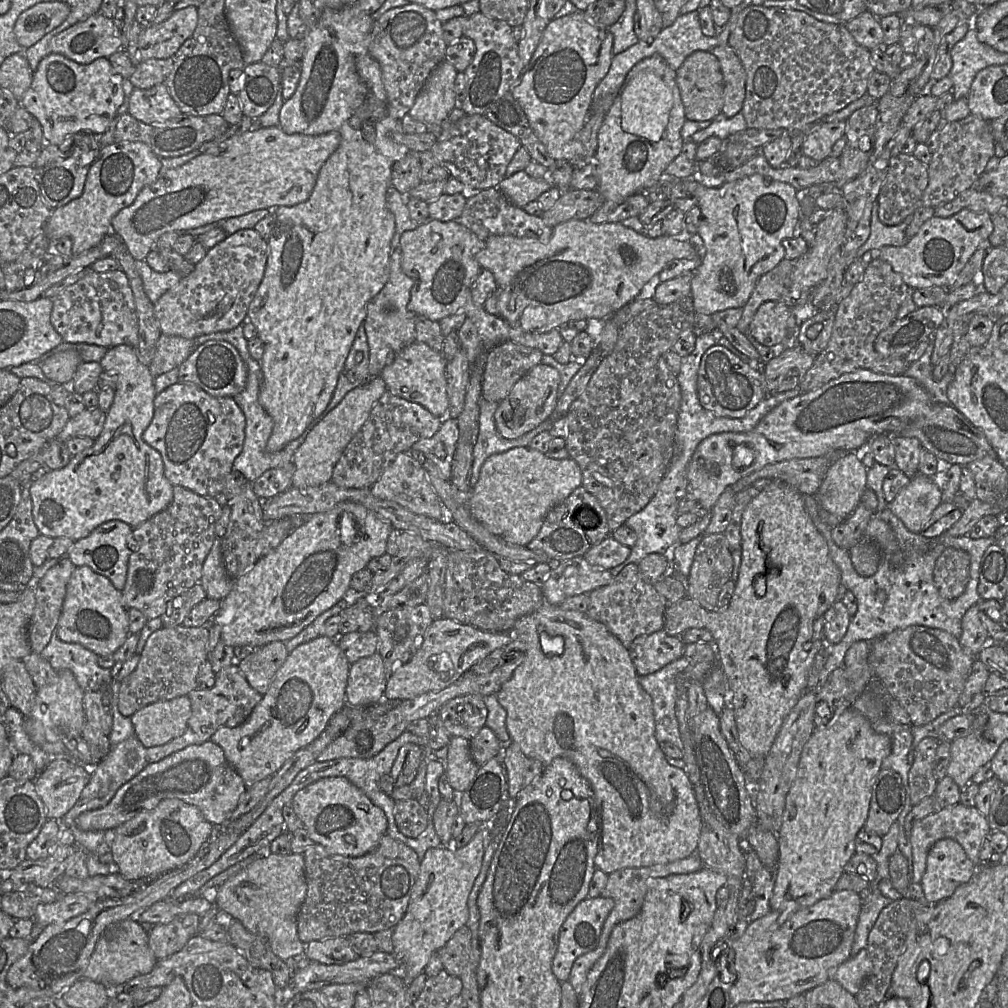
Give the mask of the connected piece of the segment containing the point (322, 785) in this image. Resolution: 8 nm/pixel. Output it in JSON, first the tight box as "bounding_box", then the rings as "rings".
{"bounding_box":[290,777,388,856],"rings":[[[345,777],[319,779],[299,790],[290,805],[313,842],[334,854],[363,856],[386,835],[388,822],[384,812]]]}

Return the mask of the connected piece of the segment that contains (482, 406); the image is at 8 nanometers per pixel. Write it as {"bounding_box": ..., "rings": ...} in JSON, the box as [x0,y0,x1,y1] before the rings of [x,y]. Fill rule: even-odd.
{"bounding_box":[469,400,538,488],"rings":[[[479,400],[479,427],[473,447],[473,462],[469,477],[470,488],[478,482],[481,467],[485,460],[493,455],[506,452],[516,447],[529,447],[531,440],[538,435],[537,427],[516,439],[505,439],[497,431],[494,414],[499,402]]]}

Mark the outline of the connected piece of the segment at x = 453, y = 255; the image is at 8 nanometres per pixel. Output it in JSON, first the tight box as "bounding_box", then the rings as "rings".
{"bounding_box":[400,219,510,352],"rings":[[[428,219],[414,230],[405,231],[400,238],[401,267],[413,279],[408,311],[431,321],[464,312],[477,327],[478,335],[487,352],[496,345],[510,340],[510,325],[500,316],[487,313],[483,306],[473,302],[471,287],[481,266],[475,255],[486,248],[486,242],[457,220],[442,222]]]}

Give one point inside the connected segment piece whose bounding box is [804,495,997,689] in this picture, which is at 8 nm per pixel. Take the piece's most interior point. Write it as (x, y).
(895, 597)

